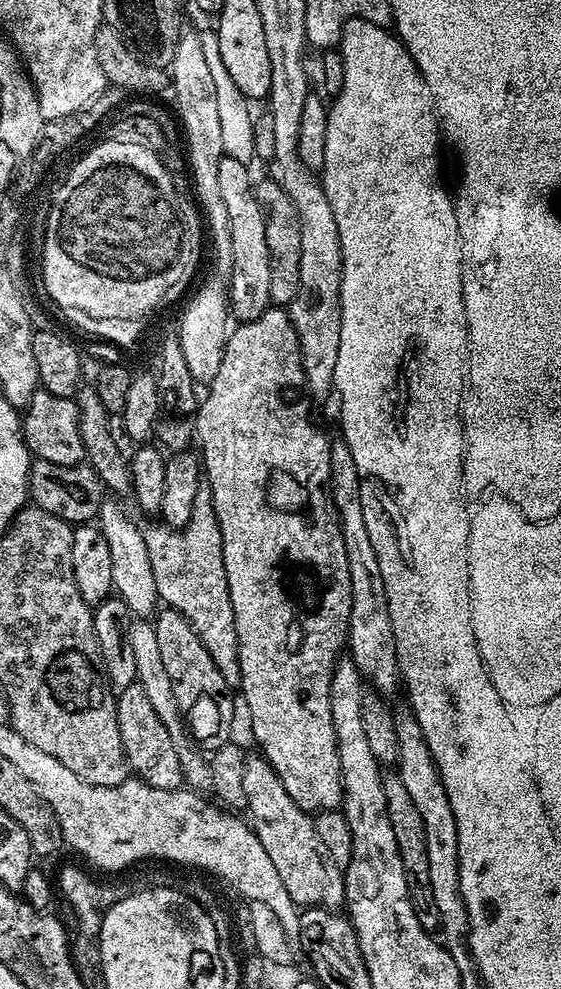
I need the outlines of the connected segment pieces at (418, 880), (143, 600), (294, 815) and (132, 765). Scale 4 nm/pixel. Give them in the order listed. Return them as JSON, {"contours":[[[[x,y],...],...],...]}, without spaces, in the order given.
{"contours":[[[[388,770],[382,775],[382,790],[386,794],[386,814],[390,818],[390,826],[394,830],[394,842],[398,842],[398,854],[402,858],[402,866],[406,874],[406,890],[410,898],[410,906],[414,906],[414,918],[422,922],[426,931],[435,933],[440,926],[438,905],[434,902],[434,890],[430,886],[430,862],[426,858],[426,826],[422,826],[422,818],[406,786],[402,786],[402,778],[395,771]]],[[[105,499],[98,517],[100,533],[110,545],[112,587],[118,599],[126,602],[133,617],[155,617],[161,599],[158,594],[158,582],[154,582],[154,566],[150,566],[150,550],[146,550],[141,525],[136,525],[115,503],[119,504],[115,499]]],[[[245,755],[242,766],[242,790],[246,790],[247,815],[253,816],[250,827],[255,832],[262,850],[266,850],[270,862],[282,878],[282,886],[290,893],[290,898],[304,908],[339,909],[344,904],[344,878],[341,869],[330,862],[318,842],[318,834],[313,817],[302,811],[286,794],[286,786],[263,755]]],[[[139,682],[126,686],[126,690],[116,696],[116,717],[118,734],[122,734],[122,750],[128,759],[129,769],[145,784],[158,790],[181,787],[184,784],[184,775],[177,745],[173,744],[172,735],[166,730],[166,726],[162,726],[162,718],[158,718],[150,698],[146,698],[146,690],[142,690]]]]}

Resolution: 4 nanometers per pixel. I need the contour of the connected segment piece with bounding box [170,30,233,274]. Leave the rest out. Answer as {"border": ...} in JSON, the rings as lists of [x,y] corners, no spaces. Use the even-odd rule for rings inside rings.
{"border":[[[183,31],[179,44],[175,48],[174,62],[170,65],[172,91],[176,96],[178,110],[182,113],[180,124],[186,134],[188,158],[196,184],[197,203],[201,208],[206,230],[214,246],[216,266],[222,274],[231,272],[233,268],[233,250],[231,247],[230,222],[222,193],[219,191],[218,165],[224,156],[222,146],[222,126],[219,125],[218,94],[215,91],[214,78],[202,49],[202,42],[197,31]]]}

